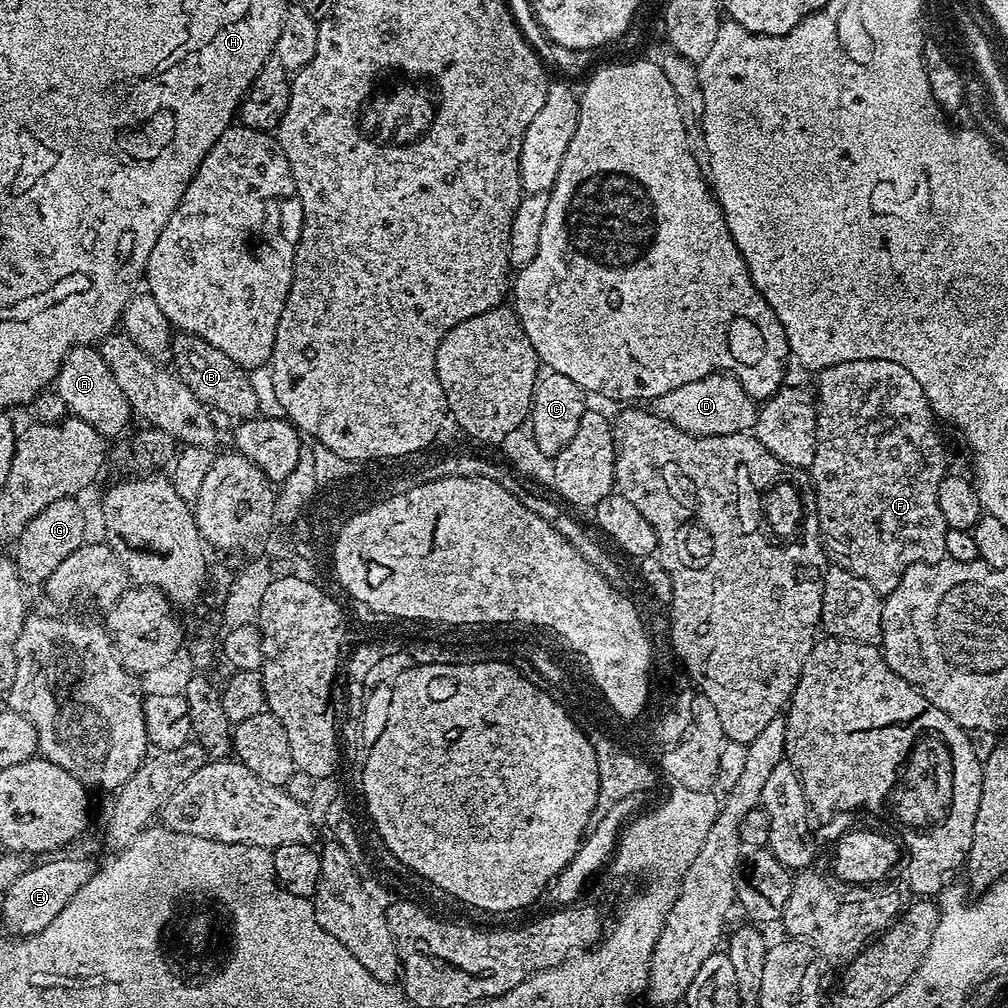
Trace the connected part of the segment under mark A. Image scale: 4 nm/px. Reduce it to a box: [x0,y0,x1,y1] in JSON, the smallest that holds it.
[54,347,134,438]

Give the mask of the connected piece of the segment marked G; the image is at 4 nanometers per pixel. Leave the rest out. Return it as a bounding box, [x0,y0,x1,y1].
[14,498,86,586]

